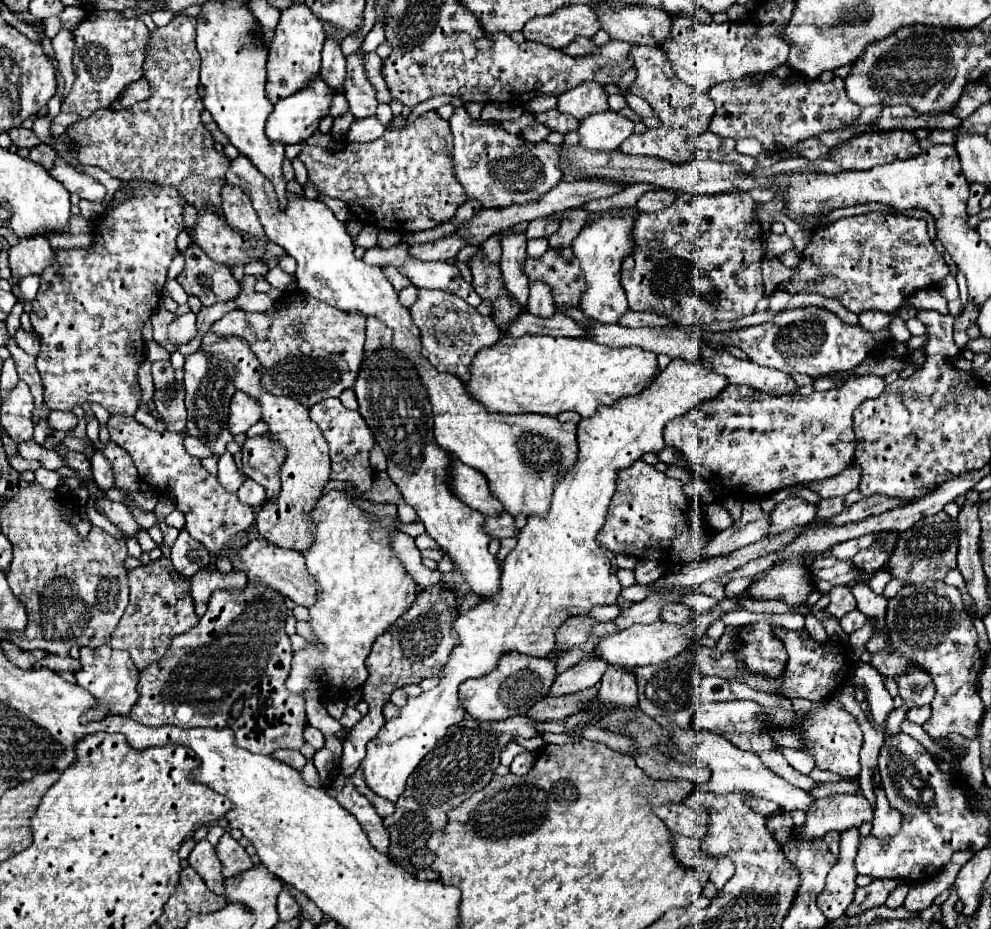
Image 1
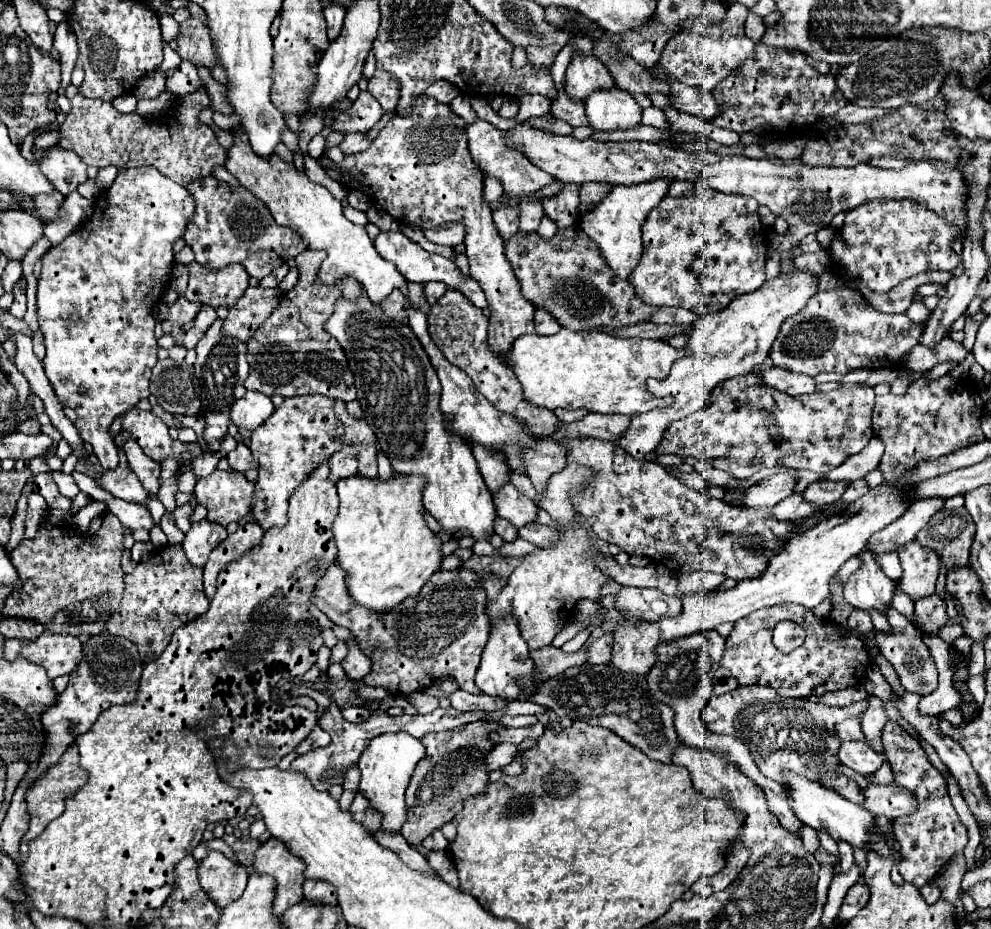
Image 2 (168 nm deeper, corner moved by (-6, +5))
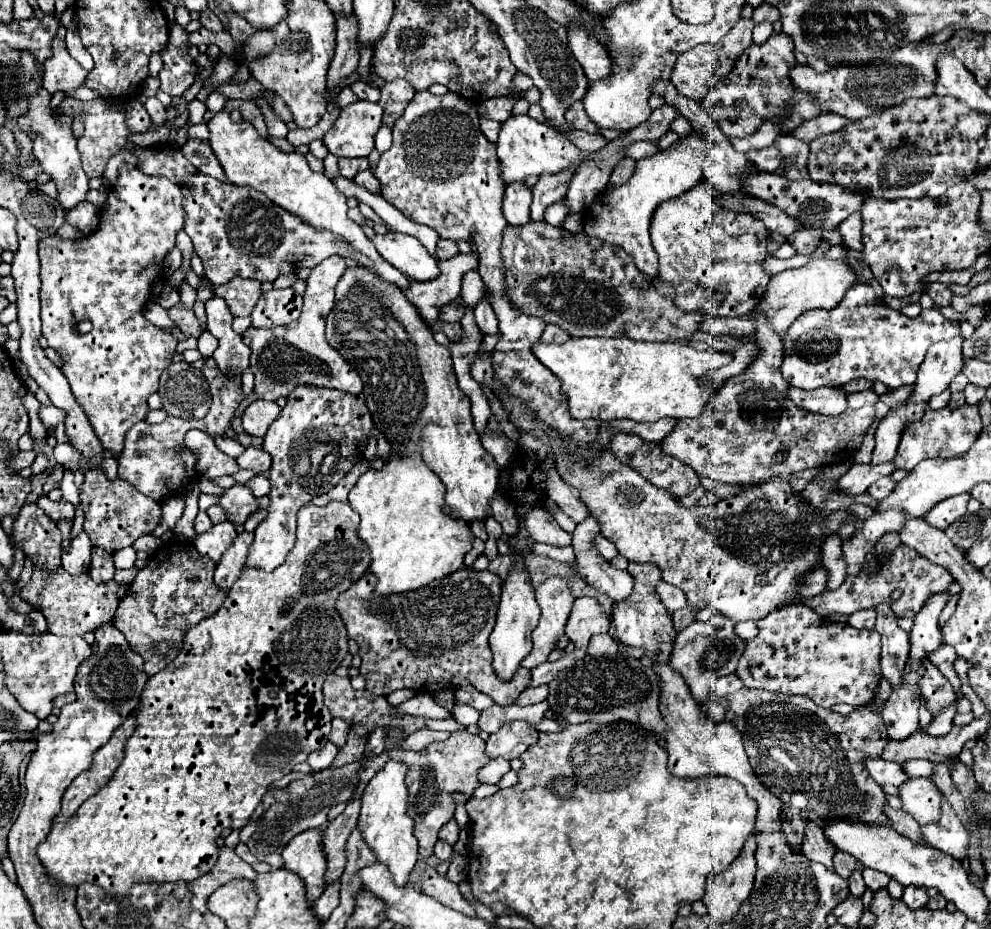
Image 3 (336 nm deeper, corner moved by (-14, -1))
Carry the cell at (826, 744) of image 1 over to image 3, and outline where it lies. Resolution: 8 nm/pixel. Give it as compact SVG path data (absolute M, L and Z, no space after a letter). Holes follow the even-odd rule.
M880 757L876 759L868 759L864 761L866 771L870 773L870 777L884 789L884 793L888 795L896 795L898 787L906 781L906 775L902 771L902 767L898 763L892 761L884 761Z

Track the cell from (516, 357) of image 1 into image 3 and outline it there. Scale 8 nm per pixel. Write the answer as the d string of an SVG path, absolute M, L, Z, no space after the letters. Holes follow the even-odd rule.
M572 337L564 345L538 341L532 347L536 359L562 383L568 411L574 419L634 419L658 421L662 417L698 417L712 395L700 385L704 373L724 367L730 357L722 351L696 351L678 341L636 341L628 337L590 339Z

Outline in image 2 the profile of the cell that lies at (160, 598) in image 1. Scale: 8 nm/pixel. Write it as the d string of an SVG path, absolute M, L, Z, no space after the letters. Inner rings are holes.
M170 545L150 559L140 561L132 573L124 575L124 585L120 607L108 617L106 627L112 635L122 635L136 643L144 664L158 659L168 647L172 633L204 615L210 603L202 589L202 567L190 567L180 545Z

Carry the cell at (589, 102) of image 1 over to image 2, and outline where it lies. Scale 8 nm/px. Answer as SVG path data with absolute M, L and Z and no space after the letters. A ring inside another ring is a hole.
M572 55L566 71L566 91L572 99L584 101L592 91L610 89L612 85L614 79L600 59L596 59L594 55Z

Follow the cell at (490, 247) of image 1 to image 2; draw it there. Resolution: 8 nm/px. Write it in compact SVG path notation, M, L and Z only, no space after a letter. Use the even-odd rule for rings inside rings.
M498 207L496 211L492 211L492 215L502 239L508 239L518 231L518 217L520 217L518 207Z

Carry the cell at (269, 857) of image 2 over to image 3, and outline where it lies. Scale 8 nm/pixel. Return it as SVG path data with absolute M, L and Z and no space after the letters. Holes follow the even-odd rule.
M308 829L298 833L282 851L284 869L296 873L306 885L306 901L312 905L324 891L326 857L320 853L322 833Z

